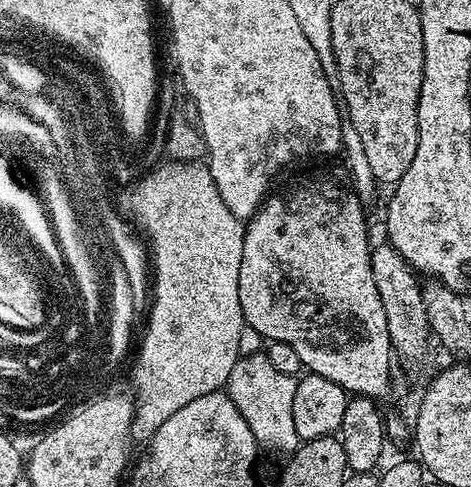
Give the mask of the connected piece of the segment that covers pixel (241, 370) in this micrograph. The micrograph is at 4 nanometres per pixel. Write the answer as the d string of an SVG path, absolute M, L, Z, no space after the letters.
M244 353L237 360L237 364L233 364L233 372L229 372L225 393L231 397L233 404L237 404L241 416L245 416L249 428L255 434L256 443L265 442L277 450L287 450L286 452L293 452L300 446L301 439L297 436L297 428L293 428L293 396L297 393L296 375L278 370L263 354Z

